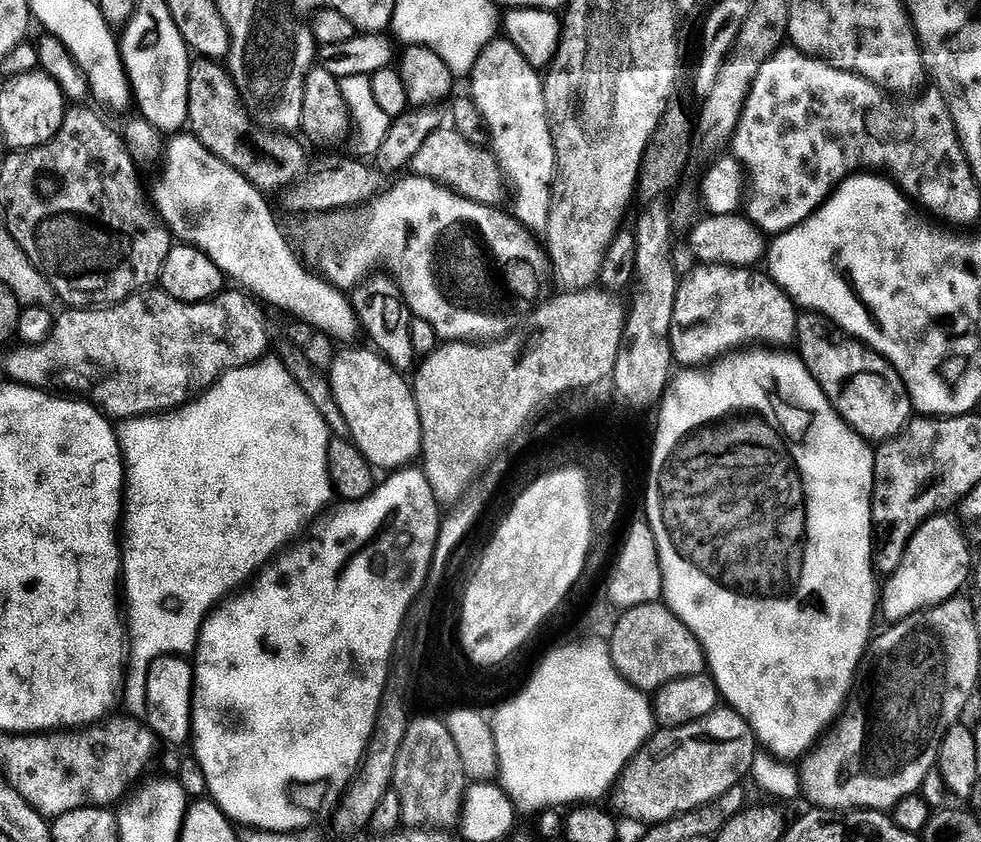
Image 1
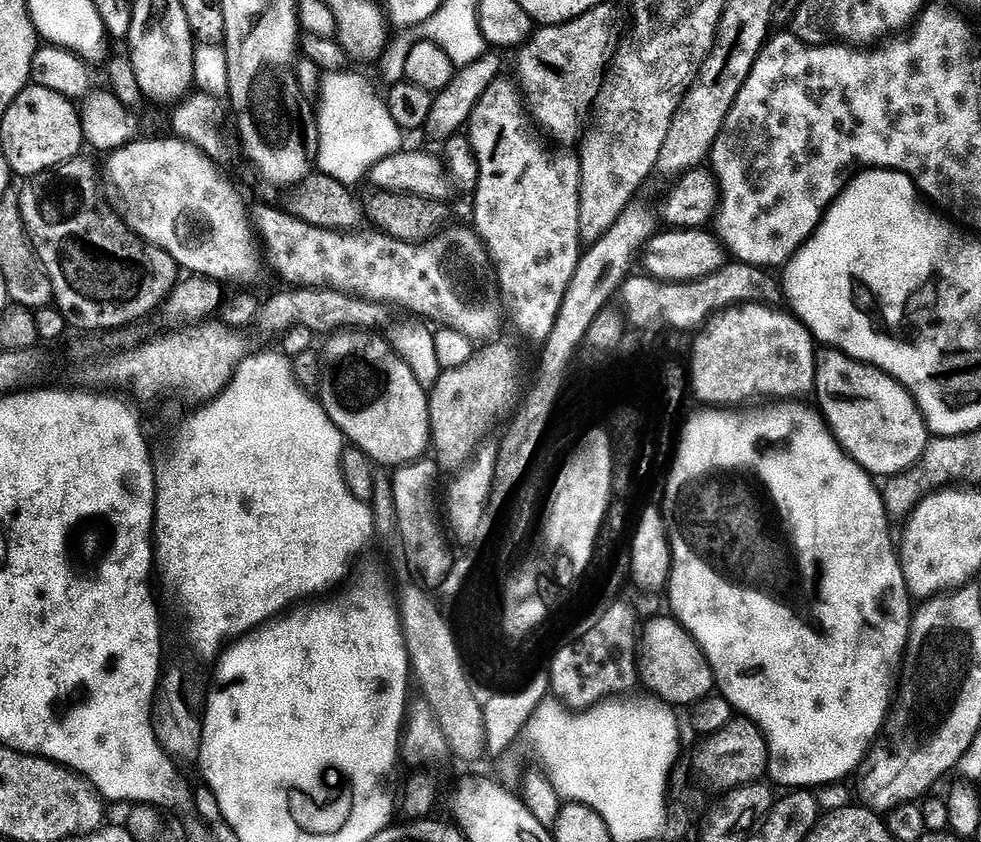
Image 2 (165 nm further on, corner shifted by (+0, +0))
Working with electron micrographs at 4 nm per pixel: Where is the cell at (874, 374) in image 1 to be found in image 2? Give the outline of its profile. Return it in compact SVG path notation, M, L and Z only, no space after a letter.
M824 350L819 353L816 362L816 386L814 389L815 403L828 427L832 429L840 447L861 464L865 472L873 477L891 478L913 468L922 454L928 448L930 433L928 423L924 421L924 415L920 413L916 400L898 383L892 376L886 375L881 368L872 364L863 364L861 360L855 360L839 350Z

